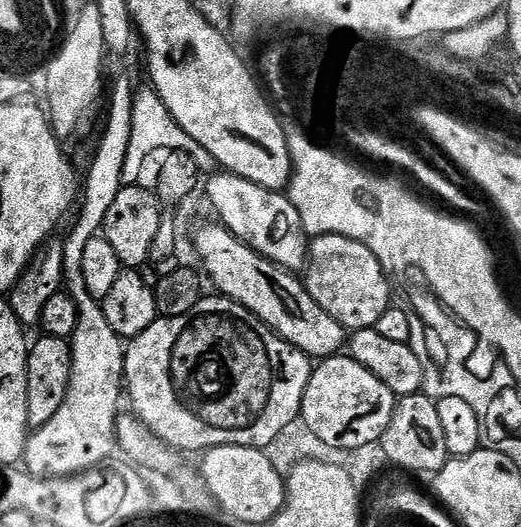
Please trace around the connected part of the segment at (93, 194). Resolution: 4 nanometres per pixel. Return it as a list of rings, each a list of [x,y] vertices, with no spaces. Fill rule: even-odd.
[[[126,75],[118,76],[112,85],[110,107],[104,125],[102,137],[98,143],[94,159],[86,173],[86,179],[82,181],[82,198],[80,201],[80,217],[66,241],[66,250],[62,253],[62,269],[66,272],[65,292],[69,293],[78,304],[78,318],[74,327],[74,334],[69,338],[70,342],[70,382],[64,403],[60,403],[60,411],[48,419],[48,423],[37,426],[26,438],[26,451],[24,454],[24,469],[34,477],[66,477],[92,468],[96,464],[109,458],[116,449],[114,427],[120,416],[118,400],[124,397],[124,341],[108,327],[108,319],[104,319],[99,298],[92,296],[84,287],[84,275],[80,267],[80,258],[84,255],[84,243],[94,237],[102,226],[104,215],[116,199],[123,186],[122,171],[126,157],[129,156],[131,139],[132,107],[134,106],[134,86]]]

